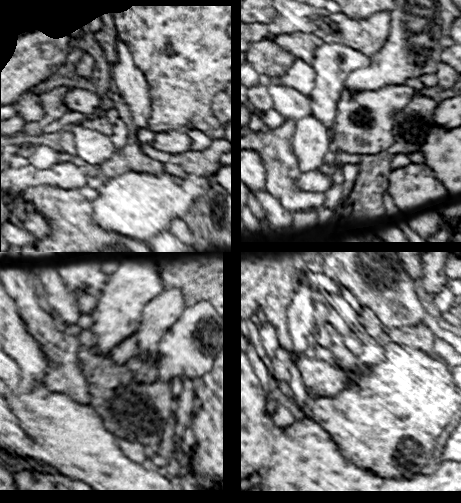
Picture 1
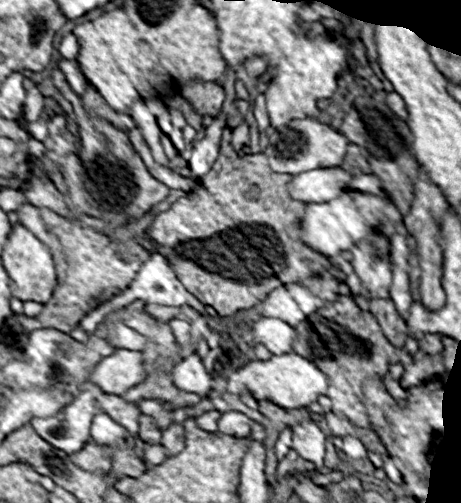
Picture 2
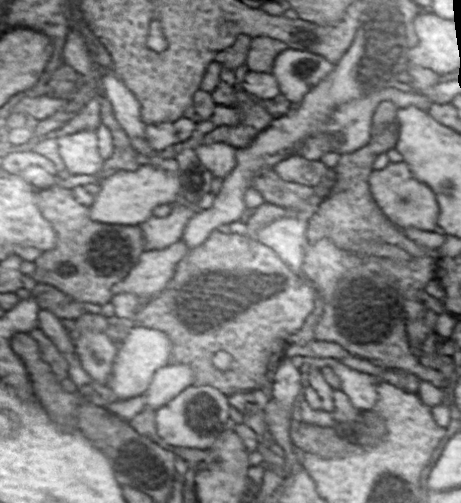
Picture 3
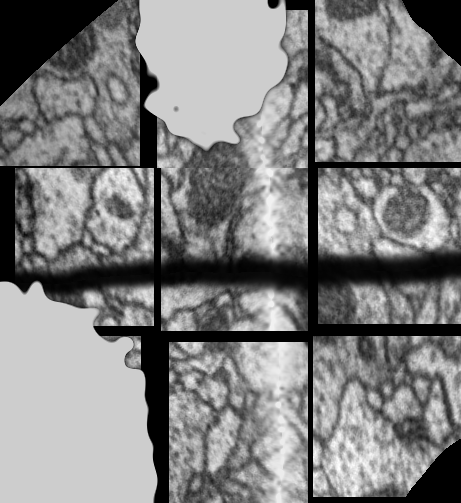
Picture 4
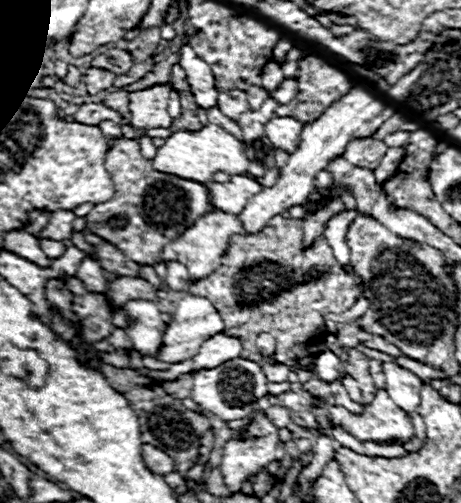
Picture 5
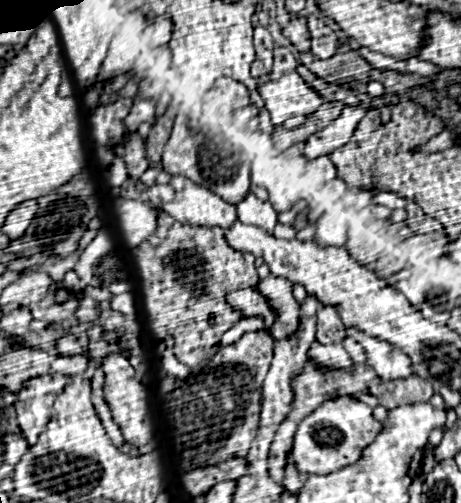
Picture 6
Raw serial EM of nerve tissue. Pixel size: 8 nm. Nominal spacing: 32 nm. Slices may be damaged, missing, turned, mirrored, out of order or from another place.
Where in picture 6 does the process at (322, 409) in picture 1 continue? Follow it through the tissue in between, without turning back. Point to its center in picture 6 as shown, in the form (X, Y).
(73, 465)

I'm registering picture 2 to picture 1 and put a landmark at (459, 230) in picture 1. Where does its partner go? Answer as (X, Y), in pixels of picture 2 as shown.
(18, 179)

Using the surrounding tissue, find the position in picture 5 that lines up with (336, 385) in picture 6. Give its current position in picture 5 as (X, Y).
(419, 165)

